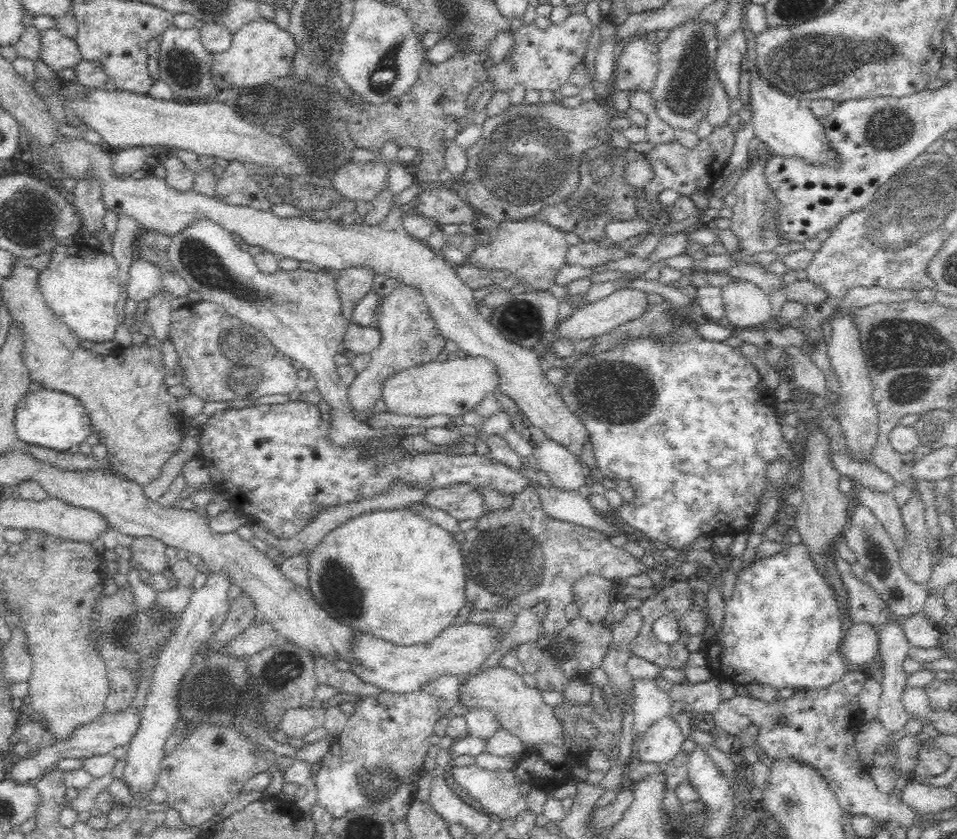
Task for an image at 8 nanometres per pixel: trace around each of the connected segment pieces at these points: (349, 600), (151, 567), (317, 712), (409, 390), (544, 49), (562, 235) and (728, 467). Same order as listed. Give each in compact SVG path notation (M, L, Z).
M370 508L348 516L308 552L306 580L312 600L330 618L352 630L362 630L402 646L432 640L444 628L458 624L456 618L464 608L466 568L462 546L448 530L412 508Z
M134 538L132 542L132 562L138 562L142 570L150 574L162 574L170 568L170 560L166 558L166 544L156 538Z
M310 706L310 708L296 708L288 710L282 718L280 728L286 732L288 738L304 738L308 732L316 730L322 726L324 720L324 710Z
M466 356L466 358L448 358L448 362L430 362L400 374L394 374L384 382L382 388L382 400L386 402L386 412L390 414L400 414L400 416L410 416L410 418L432 418L432 416L448 416L454 422L462 420L462 416L468 410L474 410L486 396L492 396L496 390L502 386L502 374L500 368L496 366L494 360L488 356Z
M584 12L568 14L560 24L550 24L546 30L538 28L534 22L530 24L520 24L512 32L512 46L506 54L504 60L494 62L494 60L484 60L484 70L486 70L486 80L488 88L486 92L512 92L512 88L526 88L526 90L560 90L566 82L570 82L572 70L582 64L586 48L588 48L588 38L594 32L590 26L590 20Z
M530 218L524 222L508 222L500 224L498 228L490 228L492 242L488 246L478 246L472 254L472 266L486 268L486 270L510 270L518 276L518 280L526 286L532 286L532 290L550 292L550 288L556 284L554 276L556 272L566 264L566 256L570 250L570 244L566 242L566 230L558 228L556 224L550 224L542 218Z
M690 322L690 324L686 324L680 332L678 332L678 338L682 338L682 342L678 342L678 344L670 344L670 346L662 346L662 344L656 344L656 342L652 342L652 340L634 340L634 342L628 342L628 344L624 344L622 348L616 348L616 352L606 352L606 354L598 354L598 356L588 356L588 354L584 354L580 360L572 360L572 362L568 362L568 376L566 376L566 382L564 382L564 386L560 388L560 394L564 396L564 402L566 402L566 406L572 410L572 414L576 414L578 418L580 418L580 422L584 422L584 428L588 430L588 436L592 438L592 444L594 444L594 456L596 456L596 466L602 470L602 474L608 478L608 482L610 484L616 484L616 482L628 482L632 488L634 488L634 498L632 498L632 502L628 502L628 504L620 504L618 508L614 508L612 510L612 514L614 514L614 522L620 526L620 528L624 528L624 530L640 530L644 536L648 536L650 540L652 540L652 544L656 544L658 548L674 548L676 552L682 552L682 550L686 550L692 542L696 542L698 538L716 538L716 536L736 536L736 534L742 534L742 532L748 532L750 530L750 526L752 526L752 522L754 522L754 518L756 518L756 514L762 510L762 506L764 506L764 492L768 490L768 468L770 468L770 464L774 462L774 460L782 460L782 462L786 462L788 464L788 472L790 472L790 464L802 464L802 448L800 448L800 444L798 442L786 442L784 440L784 436L782 436L782 426L778 424L778 414L776 414L776 396L774 396L774 390L768 390L766 388L766 384L760 380L760 376L758 376L758 372L748 364L748 360L742 356L742 350L736 350L736 348L732 348L732 346L728 346L728 344L724 344L724 342L710 342L710 340L706 340L706 338L702 338L702 334L698 332L698 322Z

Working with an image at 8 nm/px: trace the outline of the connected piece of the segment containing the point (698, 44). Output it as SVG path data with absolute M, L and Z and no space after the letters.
M686 22L684 26L670 30L670 36L658 44L658 74L654 86L650 88L650 96L654 110L660 116L658 122L666 122L674 130L696 132L696 126L708 114L716 86L720 84L714 66L720 42L716 42L712 28L714 26Z

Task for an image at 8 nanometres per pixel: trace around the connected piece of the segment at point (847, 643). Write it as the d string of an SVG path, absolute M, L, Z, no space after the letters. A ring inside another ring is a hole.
M856 622L850 626L848 634L844 636L842 654L850 668L864 668L870 662L878 662L880 640L872 624Z

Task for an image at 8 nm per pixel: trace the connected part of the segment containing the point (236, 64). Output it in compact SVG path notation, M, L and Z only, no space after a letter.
M264 18L252 20L232 34L230 46L224 52L212 54L210 80L218 90L258 88L272 80L288 78L292 58L294 58L294 40L288 34L288 30L282 30L274 22L268 22Z

